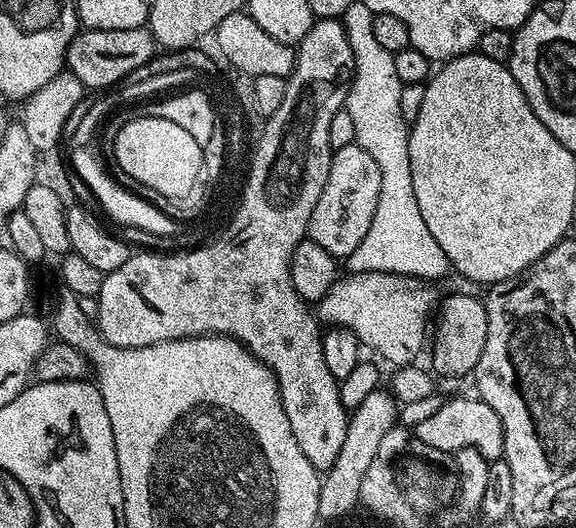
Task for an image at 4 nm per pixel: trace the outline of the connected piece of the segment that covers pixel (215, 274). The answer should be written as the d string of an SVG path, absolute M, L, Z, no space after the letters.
M339 18L316 19L312 28L306 33L304 40L296 47L296 67L287 78L286 98L283 99L282 105L278 108L278 113L274 113L263 124L263 129L266 130L267 135L264 135L263 143L260 144L259 155L256 155L255 170L252 171L247 198L244 200L238 217L234 219L233 228L225 235L225 239L216 243L215 246L208 243L208 250L204 251L198 251L193 246L186 251L177 250L175 253L166 253L166 263L160 263L160 253L148 253L148 261L129 261L128 259L126 265L122 265L122 269L114 269L103 276L103 283L98 287L98 298L94 303L96 304L94 322L100 328L100 335L106 342L115 347L145 347L175 339L197 339L199 335L227 335L230 339L238 340L254 358L261 359L271 369L272 376L275 377L280 390L282 409L286 409L286 417L290 421L290 433L294 433L294 441L298 441L298 449L302 449L302 453L306 453L306 461L310 461L310 465L314 465L316 470L321 473L332 468L338 457L338 452L342 449L342 441L346 441L350 411L349 408L342 405L339 382L330 373L330 368L326 366L322 354L322 341L320 340L321 324L308 300L300 296L298 289L294 289L294 281L290 281L290 261L294 257L294 249L307 236L310 213L314 213L314 205L318 205L318 197L322 197L322 185L326 185L326 177L330 177L330 161L334 150L330 145L330 121L333 120L334 113L345 110L348 102L348 86L352 84L352 72L355 69L356 58L350 49L350 41L346 37L343 22Z

